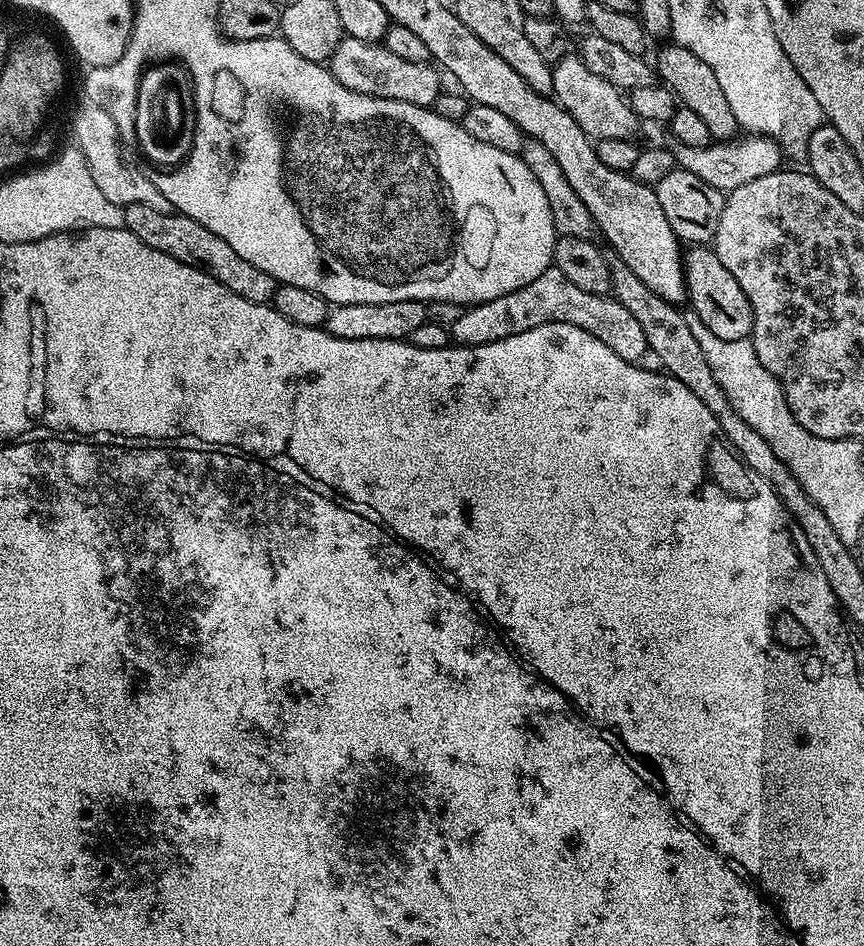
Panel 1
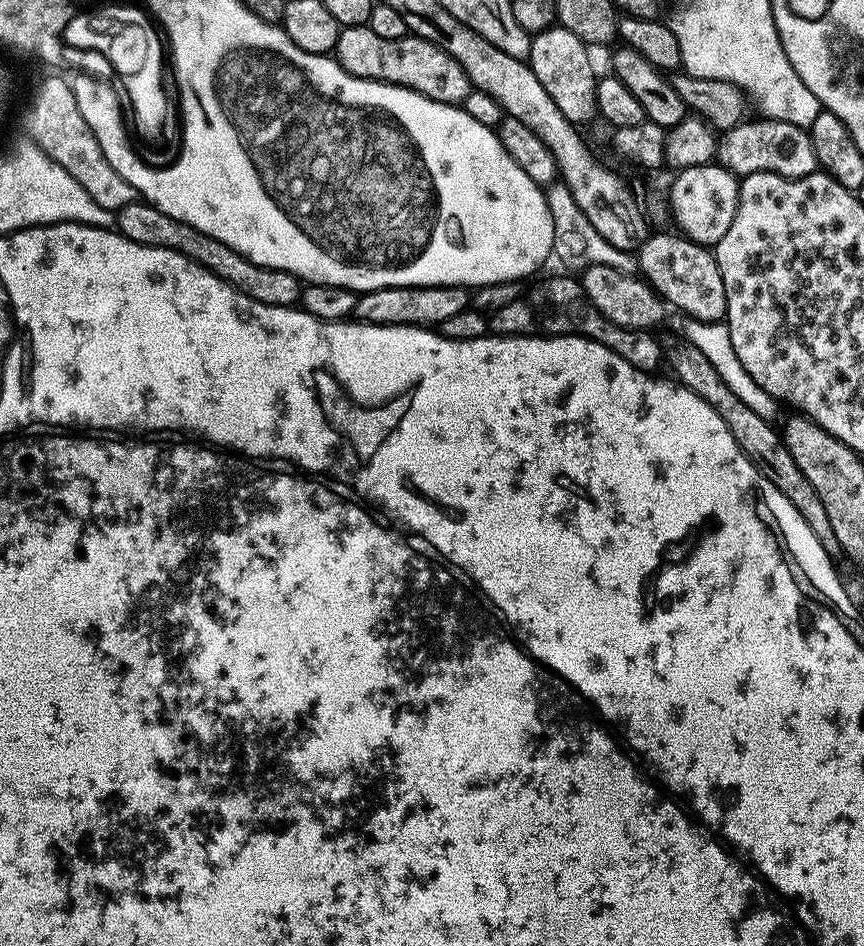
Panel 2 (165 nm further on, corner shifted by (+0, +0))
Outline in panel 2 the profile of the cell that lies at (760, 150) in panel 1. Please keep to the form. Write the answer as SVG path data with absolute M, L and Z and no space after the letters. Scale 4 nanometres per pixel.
M760 118L757 121L741 121L719 137L717 163L740 178L752 173L770 172L792 179L808 176L817 169L812 138L807 129L781 120Z

